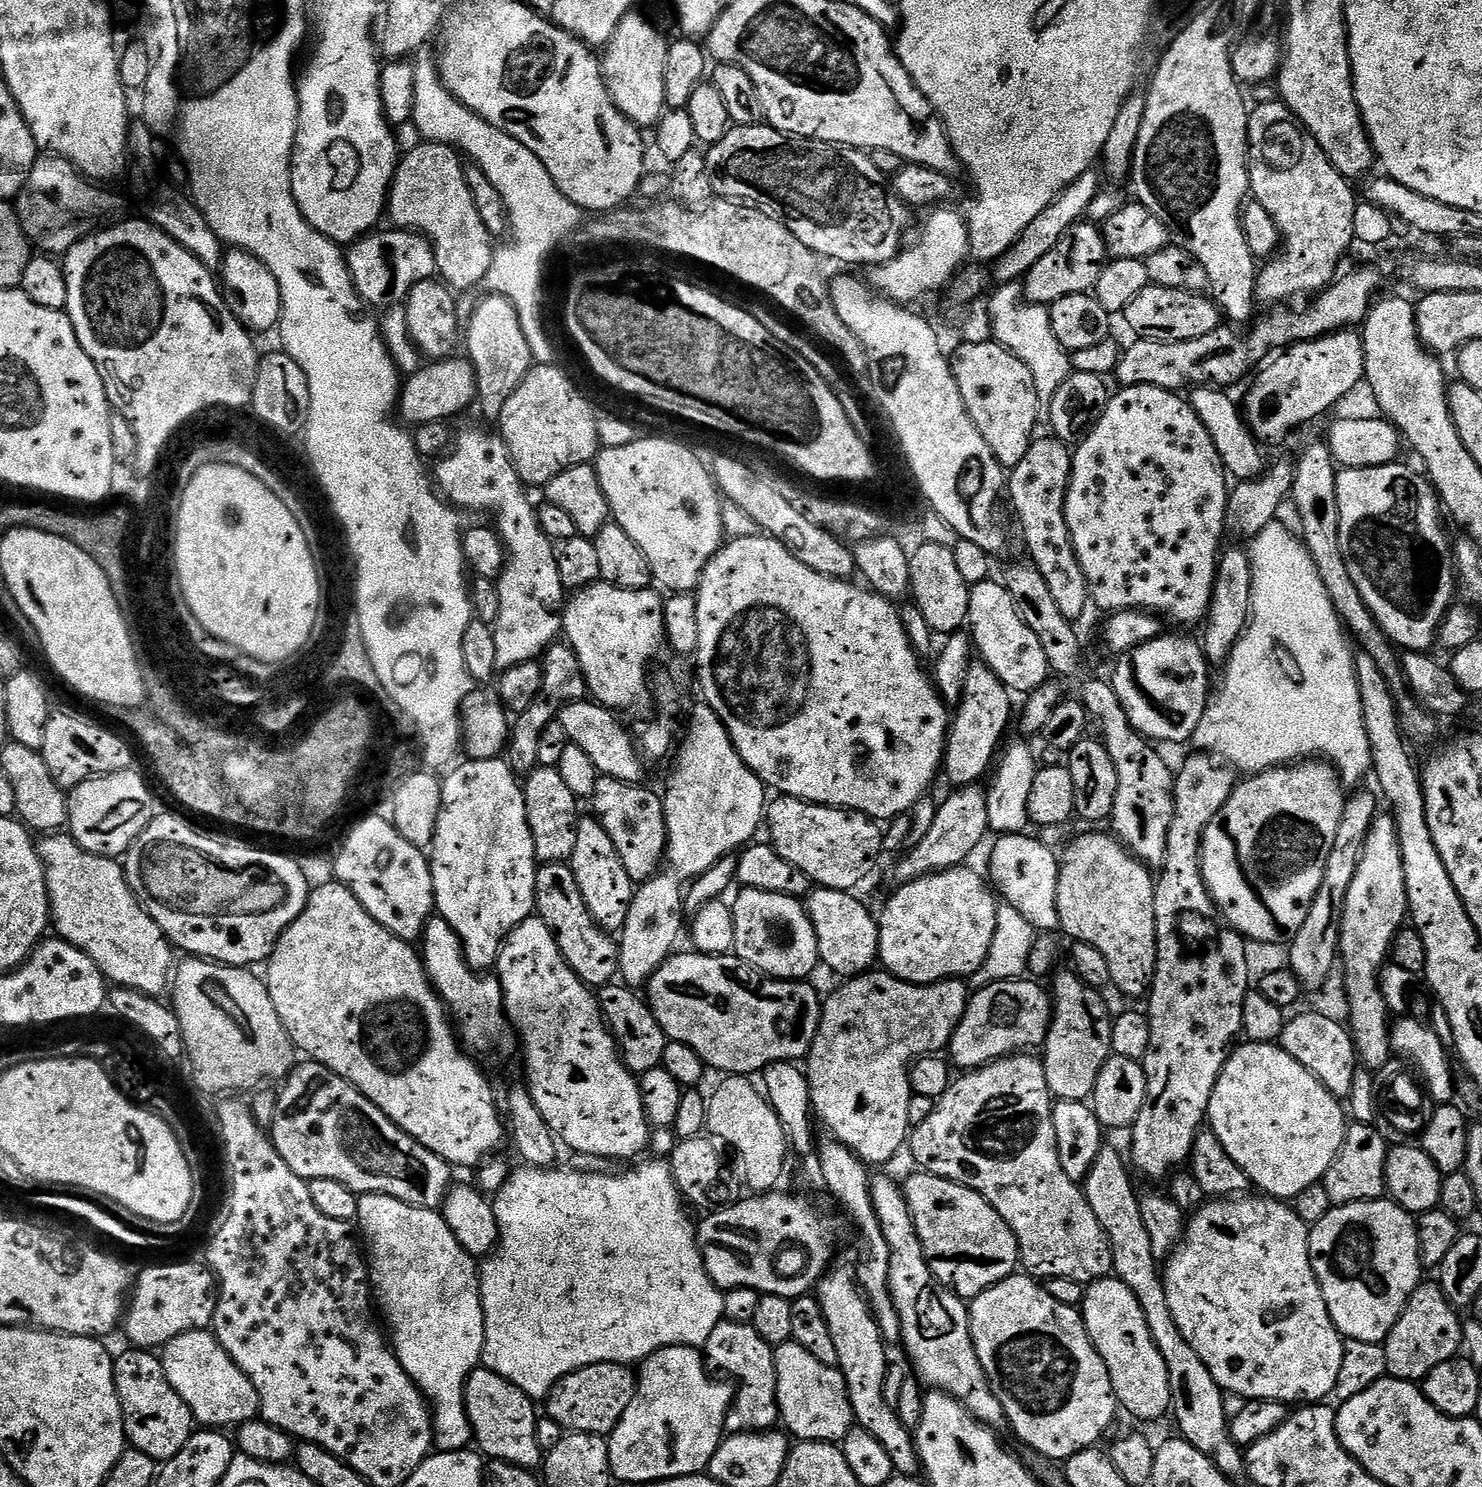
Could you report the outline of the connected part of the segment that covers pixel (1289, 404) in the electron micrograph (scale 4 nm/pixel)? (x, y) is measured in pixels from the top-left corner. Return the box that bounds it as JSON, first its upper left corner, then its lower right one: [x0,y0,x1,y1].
[1242,330,1364,445]

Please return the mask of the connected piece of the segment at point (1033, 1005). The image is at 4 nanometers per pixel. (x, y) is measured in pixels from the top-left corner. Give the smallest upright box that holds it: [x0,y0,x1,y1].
[946,979,1052,1070]

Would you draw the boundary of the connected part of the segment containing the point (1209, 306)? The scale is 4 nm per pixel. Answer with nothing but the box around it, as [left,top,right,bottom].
[1122,286,1222,342]

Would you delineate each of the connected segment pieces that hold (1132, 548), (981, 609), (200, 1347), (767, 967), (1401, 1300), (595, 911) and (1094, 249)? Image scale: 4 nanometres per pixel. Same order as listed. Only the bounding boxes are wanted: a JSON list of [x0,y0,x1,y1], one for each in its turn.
[[1064,384,1230,625],[967,578,1049,694],[162,1331,260,1430],[730,888,820,981],[1308,1198,1422,1344],[570,819,634,934],[1022,222,1106,306]]

